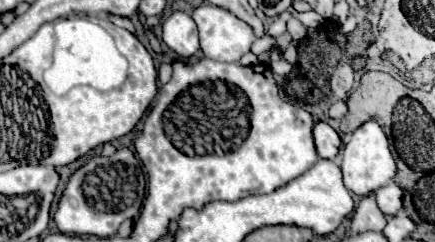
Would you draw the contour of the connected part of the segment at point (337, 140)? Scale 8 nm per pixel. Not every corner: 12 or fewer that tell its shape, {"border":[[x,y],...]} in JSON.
{"border":[[317,123],[313,139],[319,157],[335,159],[341,137],[327,123]]}

